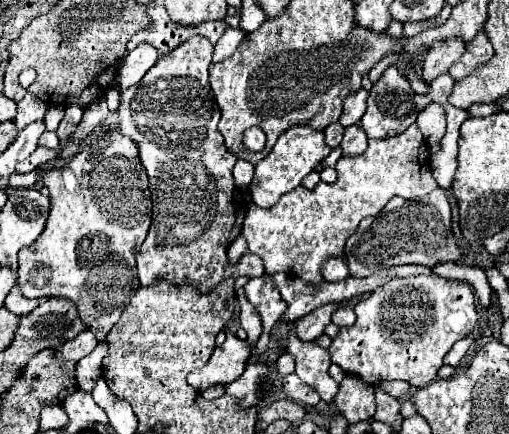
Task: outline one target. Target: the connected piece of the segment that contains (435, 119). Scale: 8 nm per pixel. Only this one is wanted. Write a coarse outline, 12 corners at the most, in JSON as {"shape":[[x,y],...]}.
{"shape":[[430,103],[416,119],[430,145],[446,133],[442,105]]}

